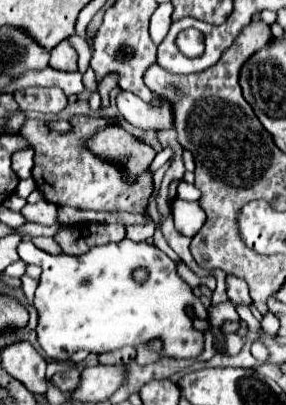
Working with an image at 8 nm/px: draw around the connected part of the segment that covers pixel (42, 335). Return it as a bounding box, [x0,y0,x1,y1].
[17,239,207,365]

